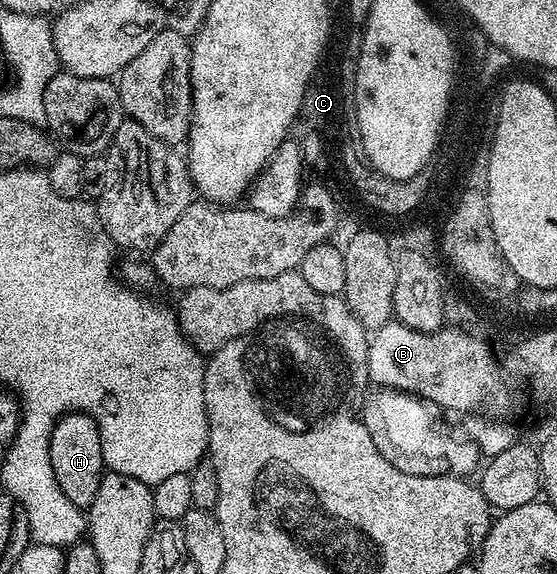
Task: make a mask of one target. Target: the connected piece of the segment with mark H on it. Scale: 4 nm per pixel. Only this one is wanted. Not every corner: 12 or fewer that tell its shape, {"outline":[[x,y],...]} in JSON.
{"outline":[[88,414],[58,419],[54,480],[74,508],[98,496],[102,440]]}

